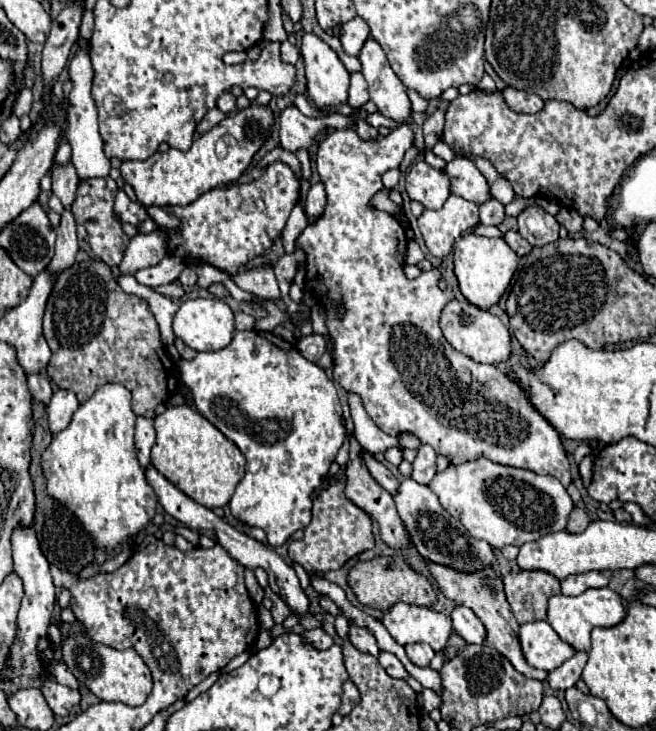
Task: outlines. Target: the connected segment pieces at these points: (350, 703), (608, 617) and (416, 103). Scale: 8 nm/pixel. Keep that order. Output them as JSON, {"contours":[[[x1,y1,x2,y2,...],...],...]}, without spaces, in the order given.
{"contours":[[[345,681,343,683,343,695,341,695,341,707,339,707,339,715,349,715,349,711,359,703,359,691,355,687,353,681]],[[609,587,603,589,587,589,585,593,577,597,567,595,553,595,549,599,547,607,547,623,557,631,557,635,567,641,577,651,589,651,591,649,591,629,593,627,613,627,615,623,621,623,625,615,625,607,621,603,621,597,611,591]],[[407,89,407,97,409,97,409,101,411,101,411,111,415,111,415,113,423,113,423,111,427,109,427,99,423,99,417,91]]]}

